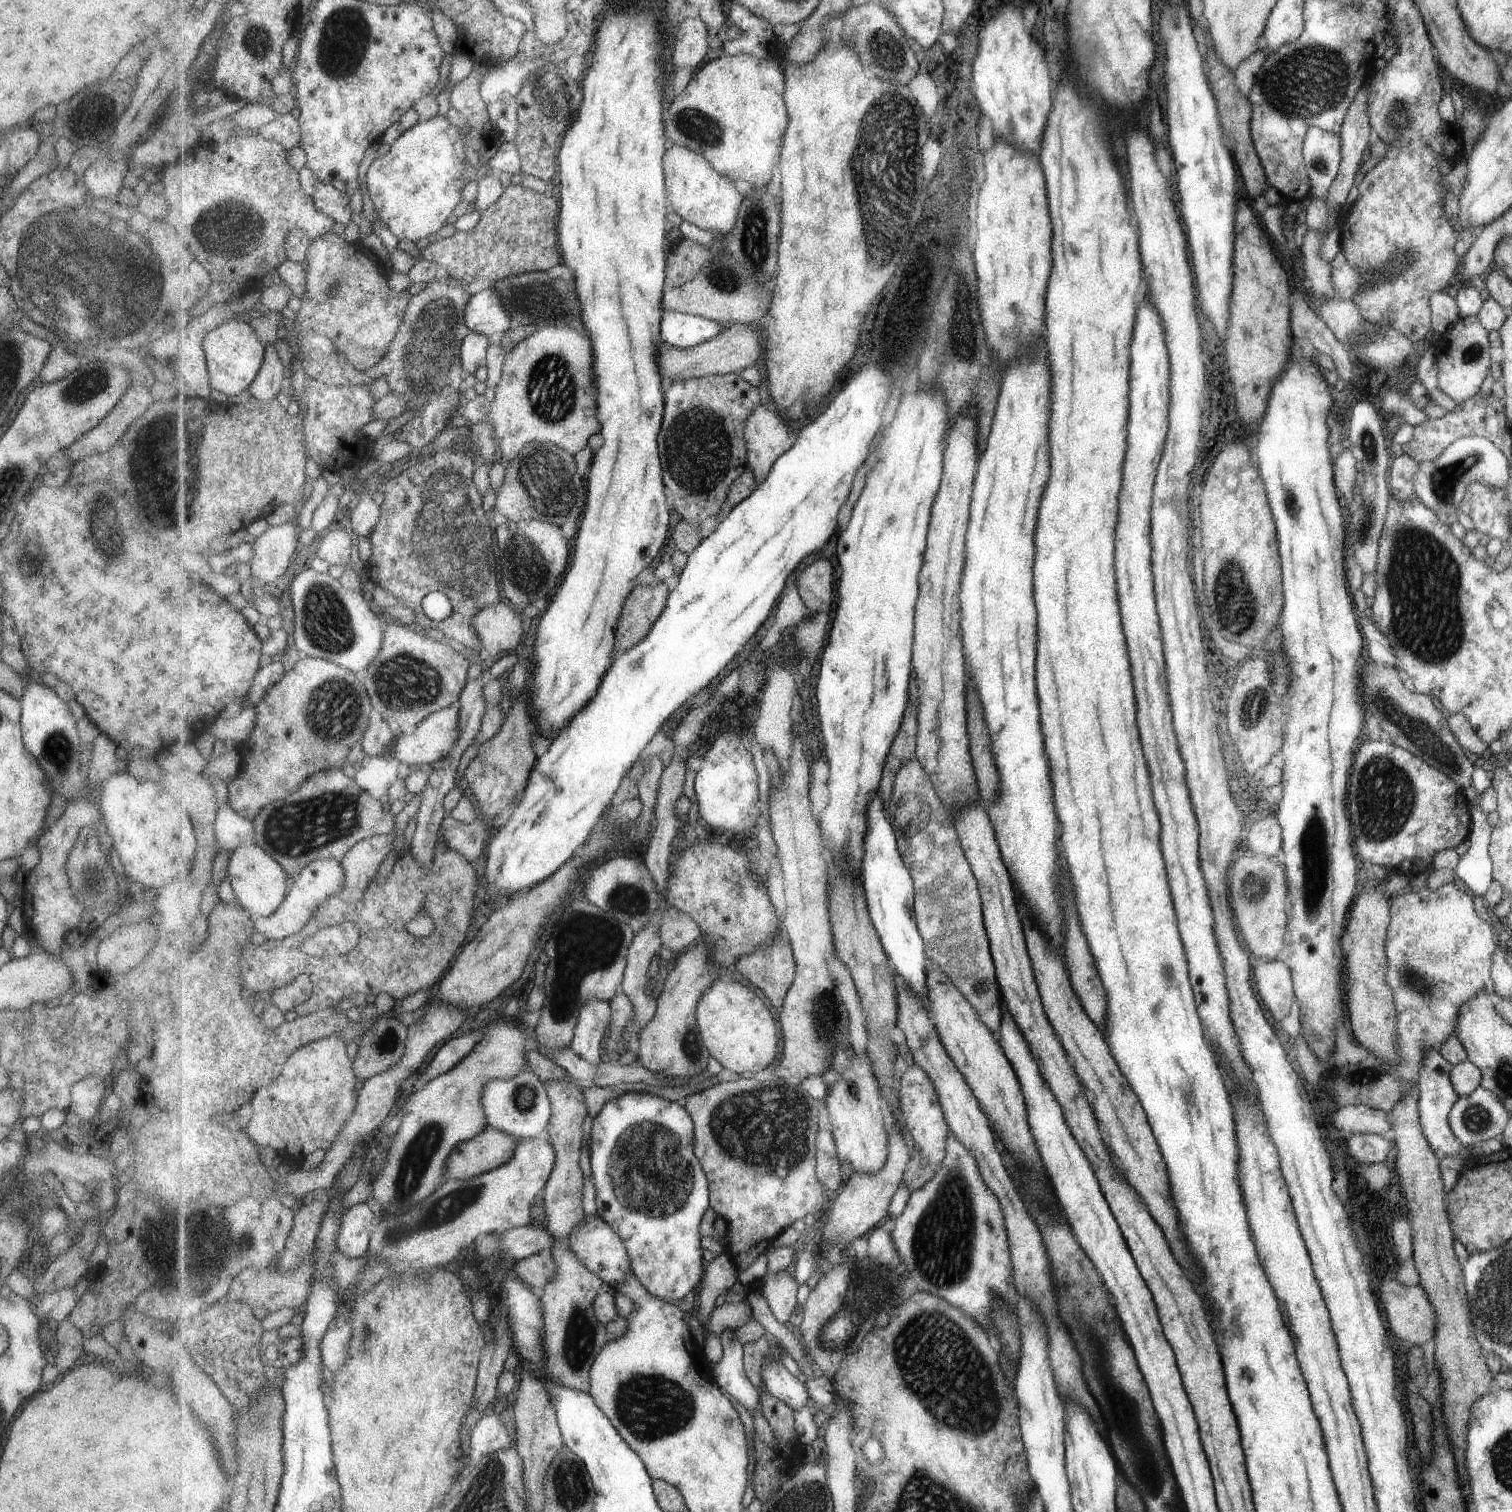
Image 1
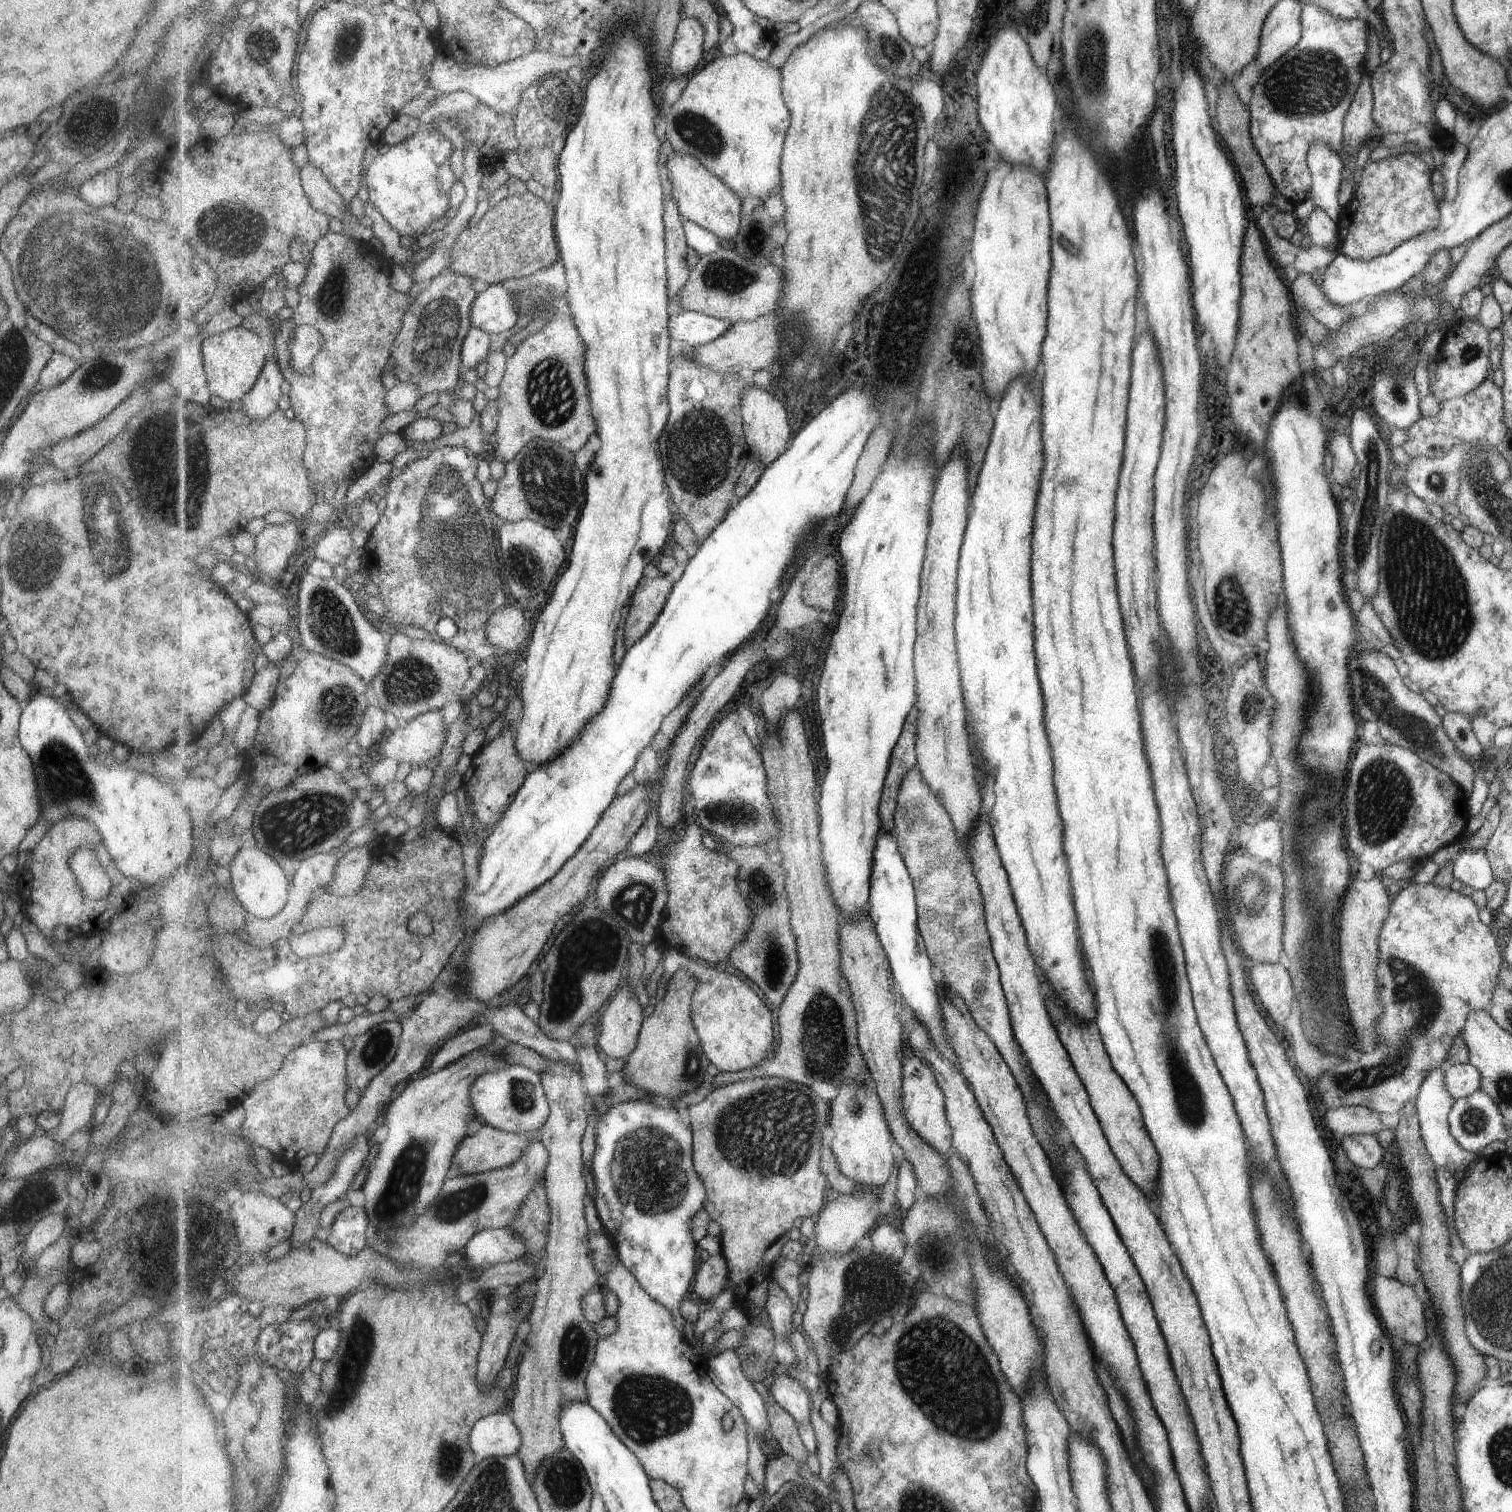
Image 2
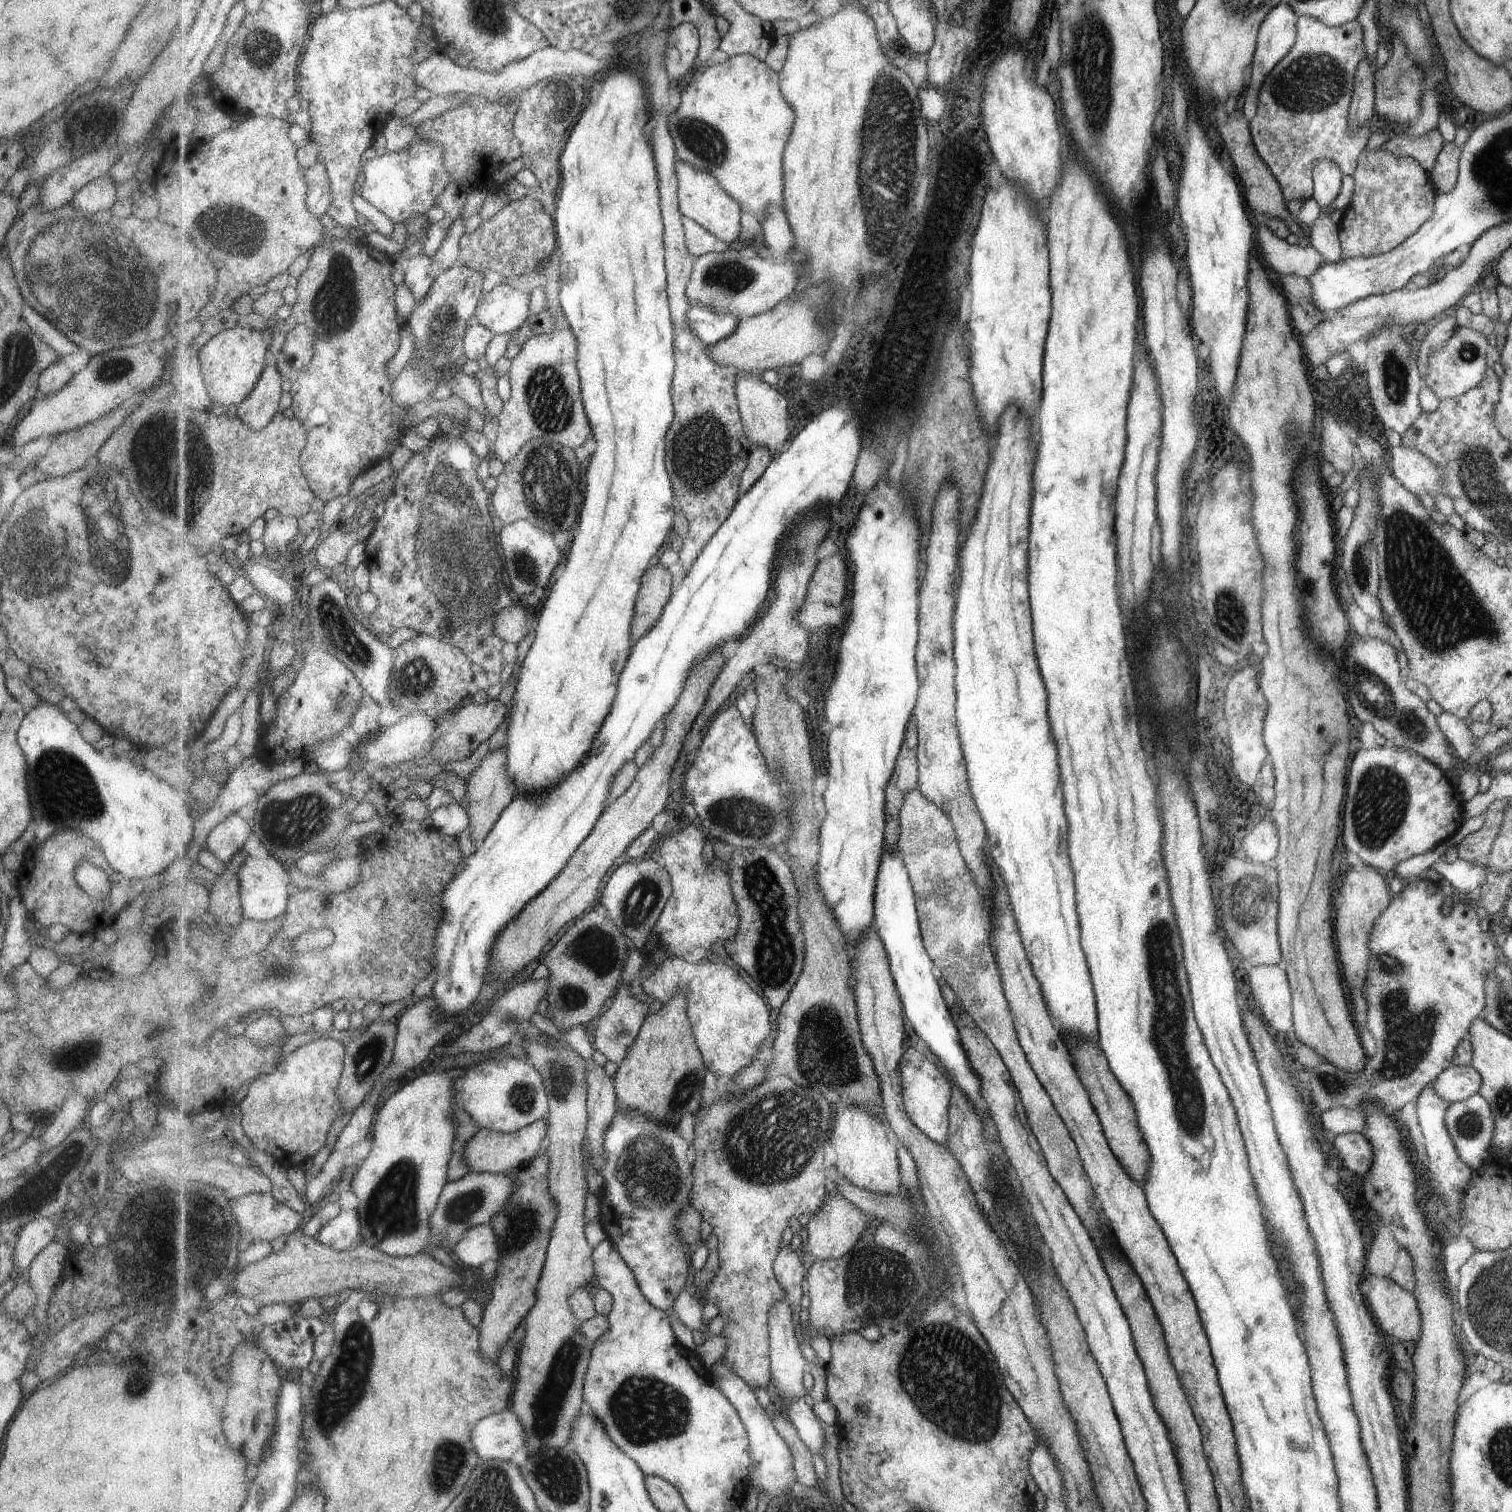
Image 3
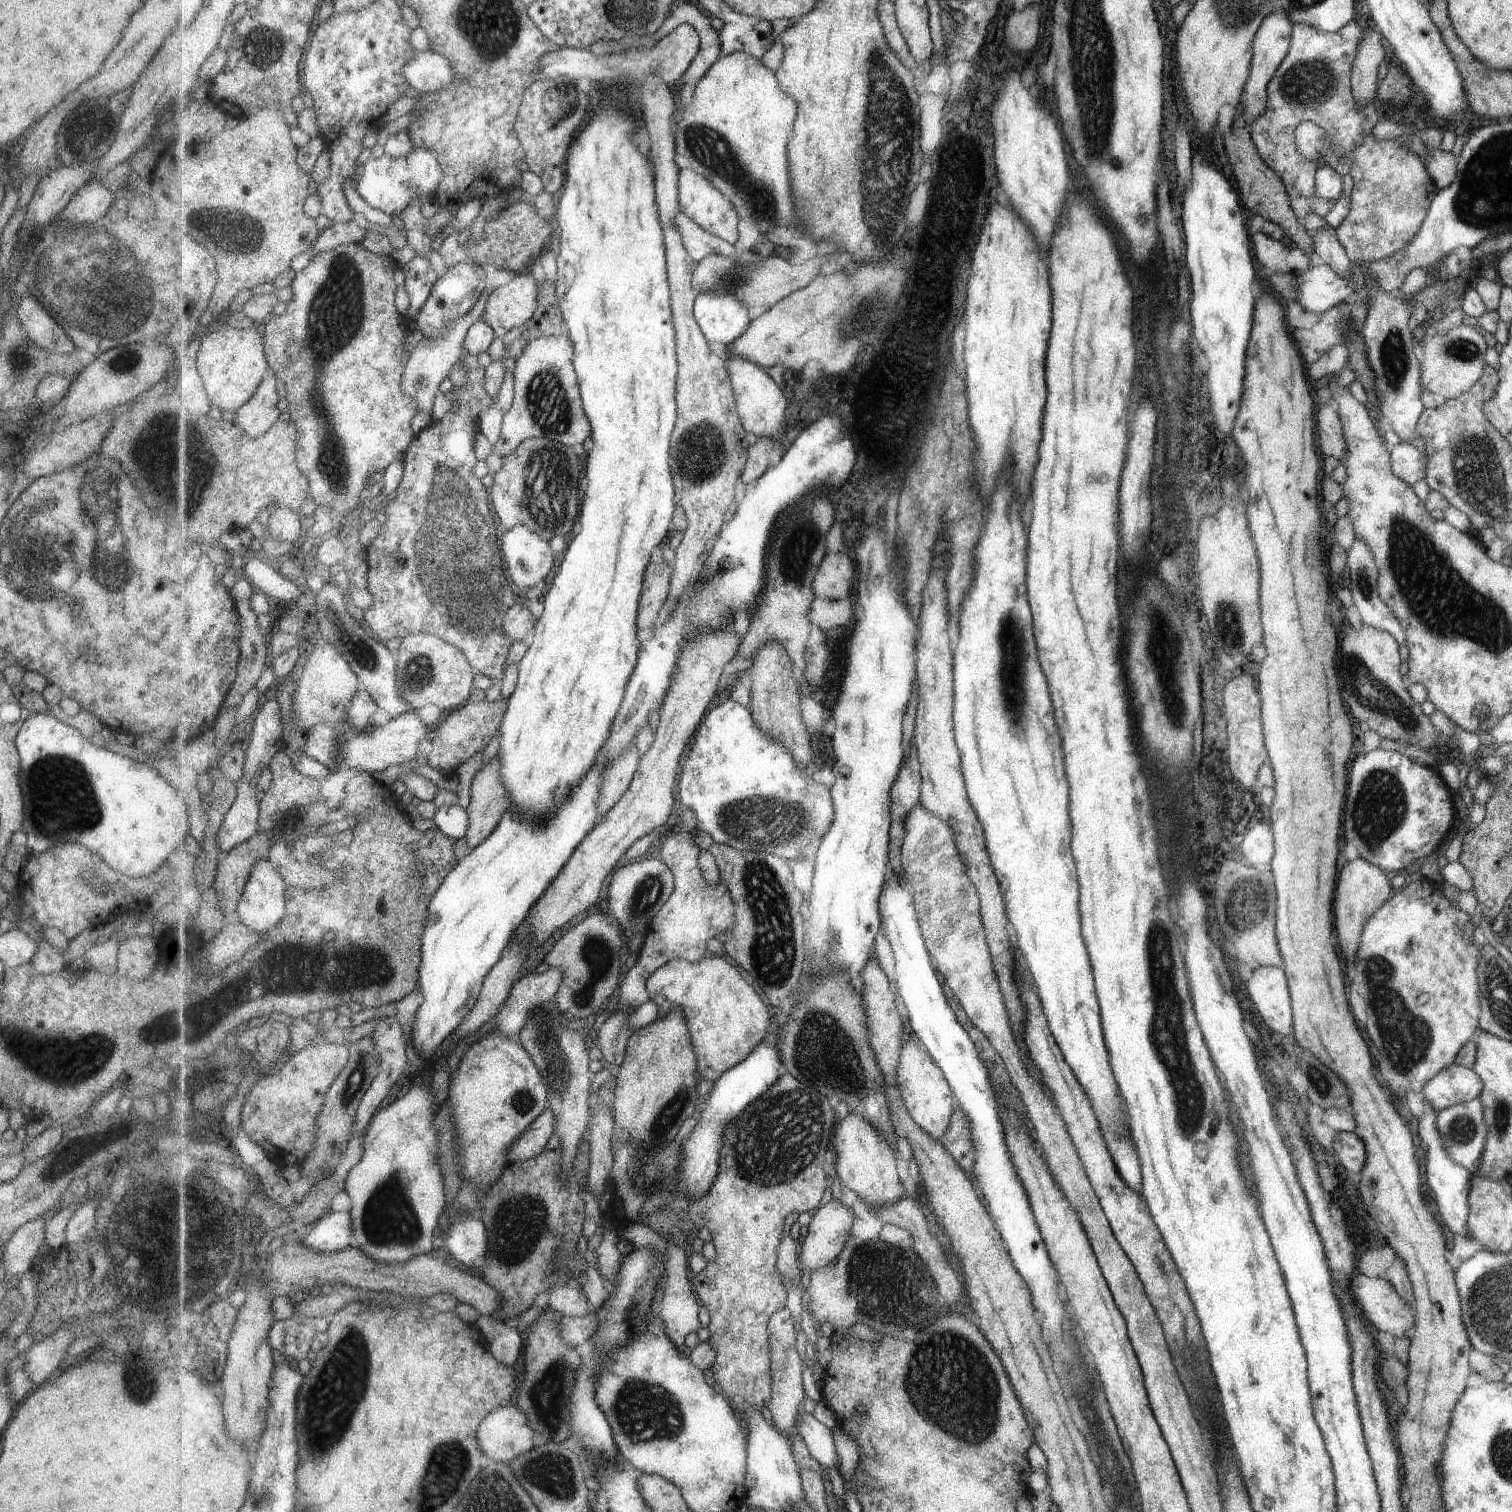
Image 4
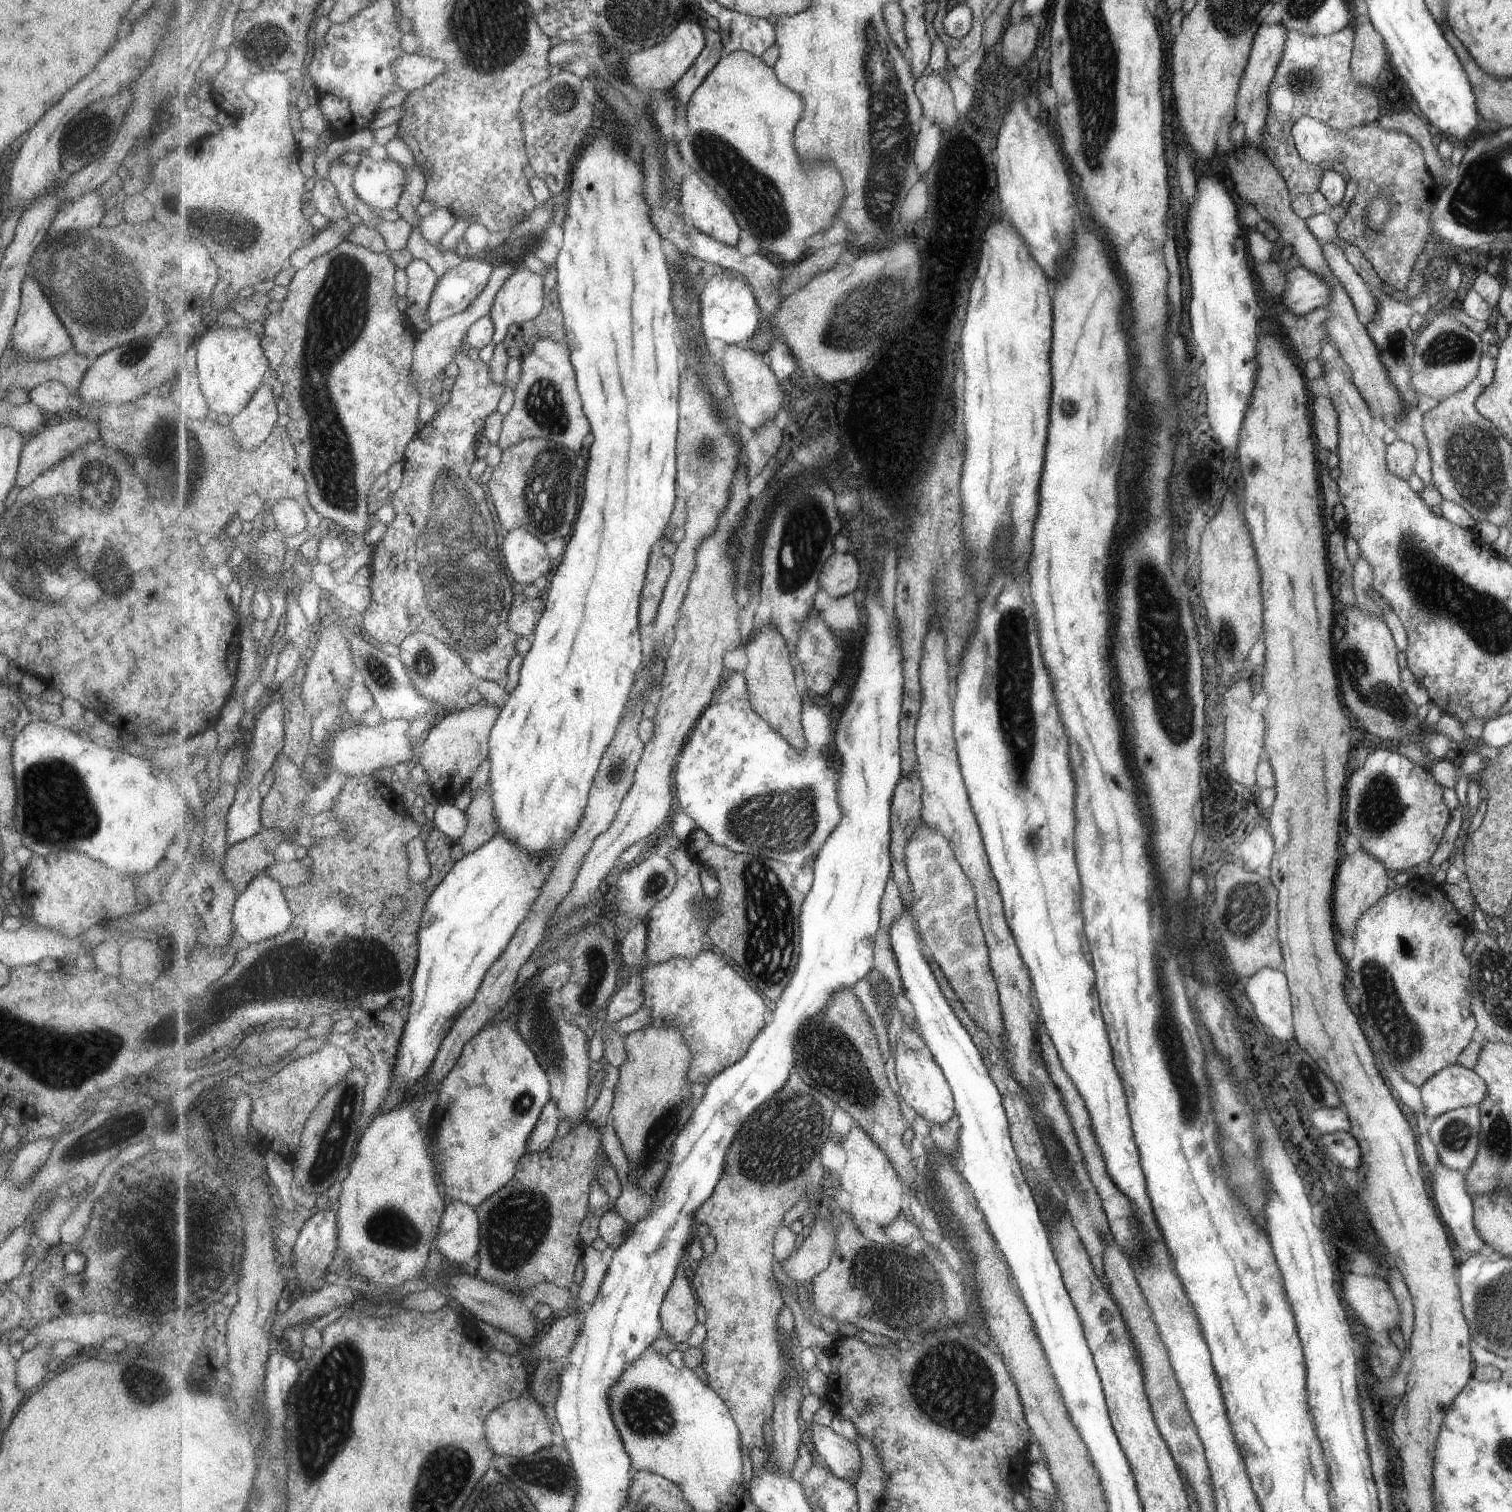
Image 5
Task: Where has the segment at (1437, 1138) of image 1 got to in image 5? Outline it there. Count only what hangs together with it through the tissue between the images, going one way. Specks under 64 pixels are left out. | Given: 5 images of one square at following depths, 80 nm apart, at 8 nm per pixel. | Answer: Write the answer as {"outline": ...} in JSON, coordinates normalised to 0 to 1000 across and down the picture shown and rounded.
{"outline":[[[952,767],[949,769],[948,774],[948,776],[945,777],[948,792],[950,796],[950,800],[954,808],[956,808],[956,811],[958,812],[958,815],[961,817],[962,823],[965,823],[972,831],[974,829],[984,827],[981,821],[978,818],[974,809],[974,792],[970,788],[968,776],[956,771]]]}

